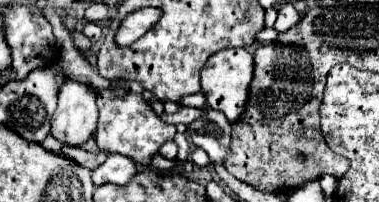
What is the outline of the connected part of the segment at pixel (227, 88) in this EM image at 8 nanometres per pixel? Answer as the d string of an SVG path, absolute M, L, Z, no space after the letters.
M224 49L208 59L202 69L202 93L206 95L206 103L224 113L230 123L236 123L238 117L244 115L244 105L248 105L248 93L254 73L254 55L248 49Z

